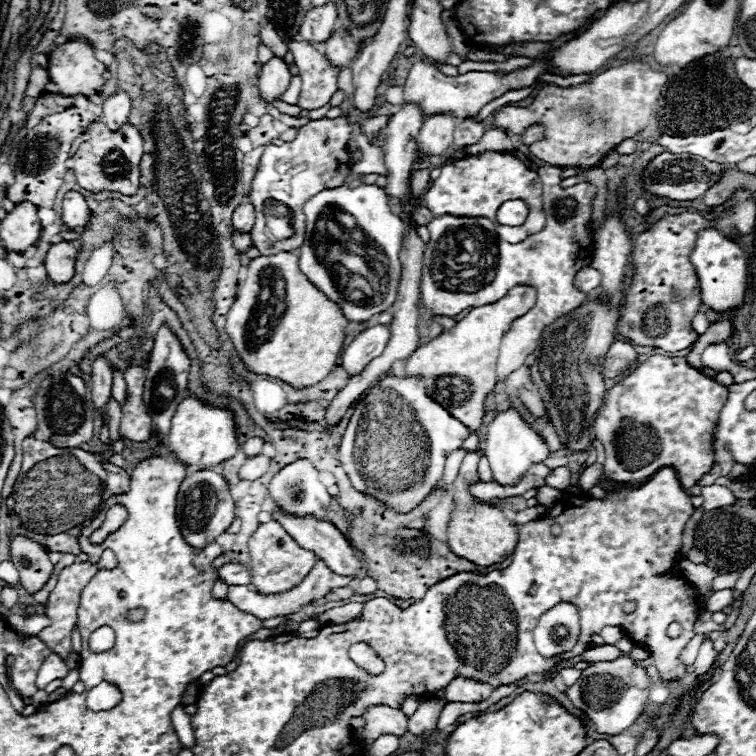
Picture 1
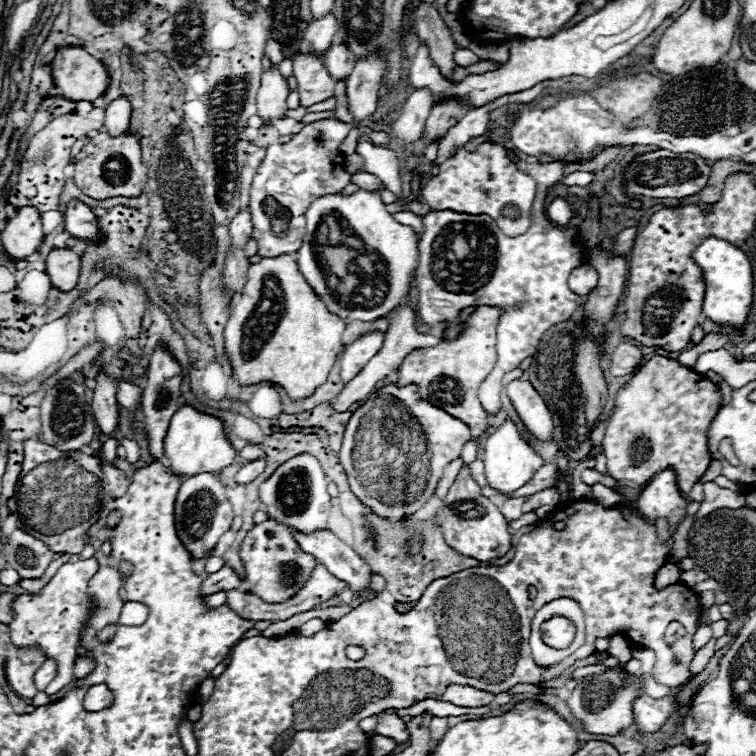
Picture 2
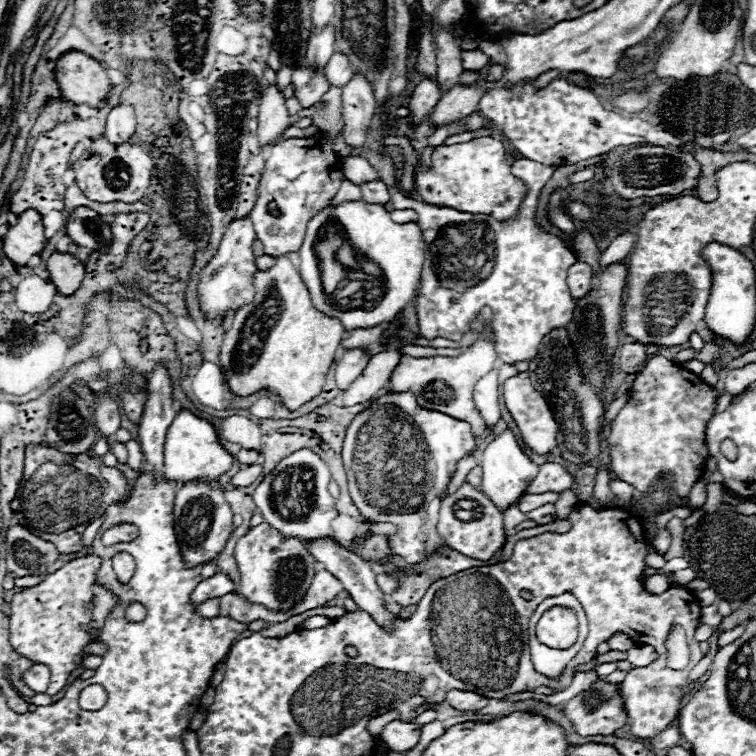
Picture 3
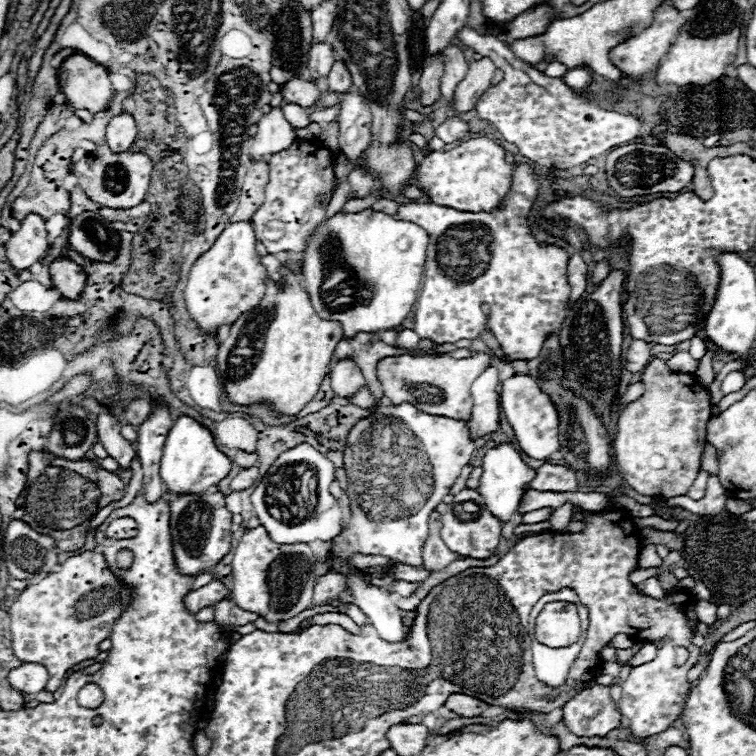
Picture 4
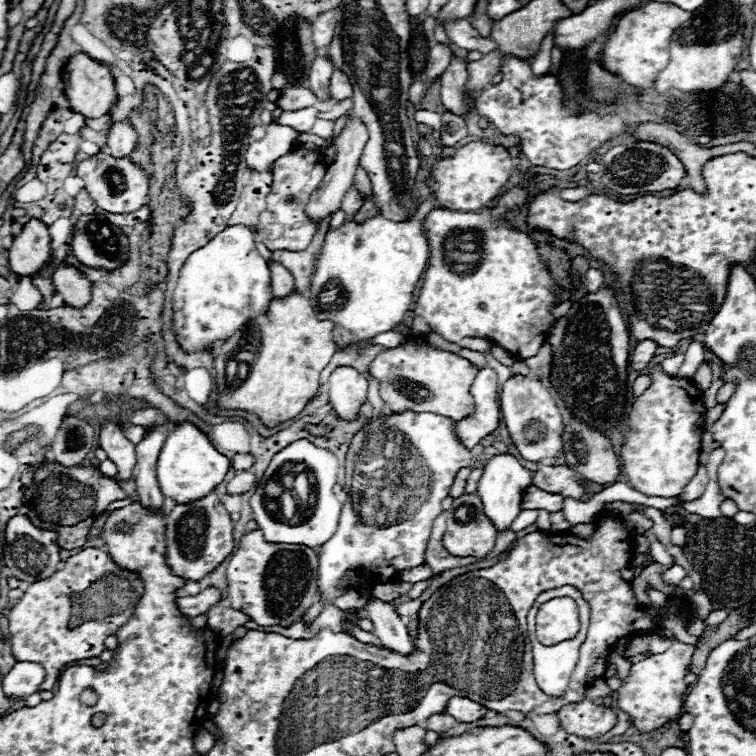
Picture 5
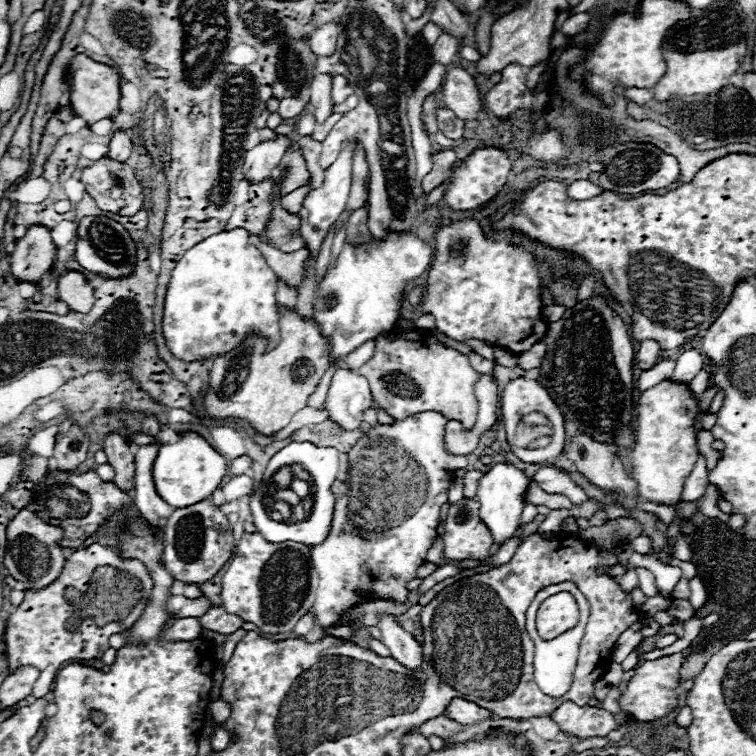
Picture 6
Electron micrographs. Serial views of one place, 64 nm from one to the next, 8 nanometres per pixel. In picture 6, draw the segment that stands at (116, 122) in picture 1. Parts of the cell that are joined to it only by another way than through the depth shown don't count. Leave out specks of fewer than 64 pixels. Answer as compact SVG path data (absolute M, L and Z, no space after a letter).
M116 130L110 138L110 144L108 144L108 156L112 160L128 160L130 154L134 150L134 138L124 132L124 130Z

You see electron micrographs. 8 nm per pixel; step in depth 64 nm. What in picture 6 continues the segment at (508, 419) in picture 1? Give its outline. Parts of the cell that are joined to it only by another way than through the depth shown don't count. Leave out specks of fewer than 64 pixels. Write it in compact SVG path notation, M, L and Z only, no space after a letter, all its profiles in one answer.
M494 462L490 470L482 476L478 484L476 500L480 502L480 518L492 532L494 542L504 542L516 532L518 518L522 514L522 508L526 506L524 496L526 496L528 484L530 484L530 478L524 474L524 470L516 468L514 464L506 464L506 462Z

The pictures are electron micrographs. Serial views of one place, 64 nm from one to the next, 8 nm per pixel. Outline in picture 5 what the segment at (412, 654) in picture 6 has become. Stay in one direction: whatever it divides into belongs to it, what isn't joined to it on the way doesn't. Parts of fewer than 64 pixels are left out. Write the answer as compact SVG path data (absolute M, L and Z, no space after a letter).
M370 594L362 608L366 616L372 620L376 636L382 642L382 646L392 648L394 652L400 652L400 654L408 654L414 650L412 636L404 626L402 618L398 616L392 602L382 602Z

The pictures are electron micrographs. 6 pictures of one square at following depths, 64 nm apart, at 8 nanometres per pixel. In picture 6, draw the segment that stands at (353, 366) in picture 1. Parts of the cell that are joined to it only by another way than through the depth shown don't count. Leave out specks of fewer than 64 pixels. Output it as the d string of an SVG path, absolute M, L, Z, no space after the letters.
M338 368L324 400L324 408L330 412L330 418L344 430L354 430L362 422L362 412L370 406L372 394L364 376L356 376L348 368Z

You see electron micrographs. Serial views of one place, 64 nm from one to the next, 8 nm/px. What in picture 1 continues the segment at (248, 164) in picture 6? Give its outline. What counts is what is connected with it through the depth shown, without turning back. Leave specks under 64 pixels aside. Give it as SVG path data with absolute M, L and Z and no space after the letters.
M274 56L270 62L266 62L262 66L260 72L260 80L258 80L258 88L260 88L260 98L266 102L274 102L274 98L282 98L282 92L288 88L290 84L290 68L284 62L284 58Z

